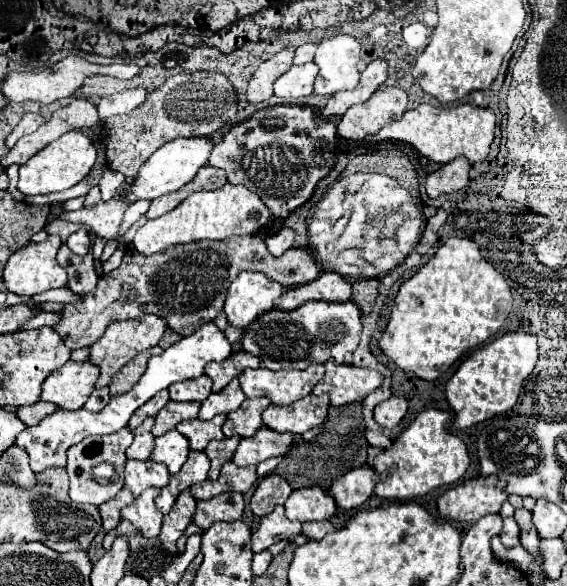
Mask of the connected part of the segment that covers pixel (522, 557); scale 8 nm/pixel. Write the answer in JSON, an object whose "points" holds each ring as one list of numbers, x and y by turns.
{"points":[[500,537,492,538,492,550,498,554,498,558,506,564,512,564,514,568,530,568,530,564,534,562,534,558,528,556,528,552,524,552,522,546,516,548,504,548]]}

